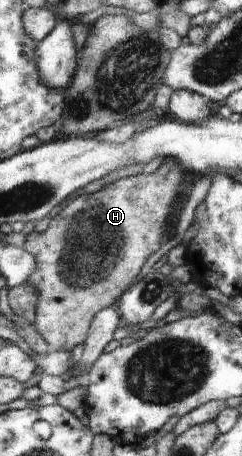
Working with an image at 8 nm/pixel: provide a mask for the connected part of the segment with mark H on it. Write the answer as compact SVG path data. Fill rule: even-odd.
M165 160L150 174L131 171L127 177L104 186L94 193L84 193L73 199L60 214L48 218L39 228L26 234L24 247L35 260L33 274L27 278L37 290L38 304L32 328L43 338L48 348L68 351L86 342L90 323L98 312L115 307L120 296L135 282L147 258L157 252L163 236L171 228L171 214L177 202L177 186L184 169L174 160Z

